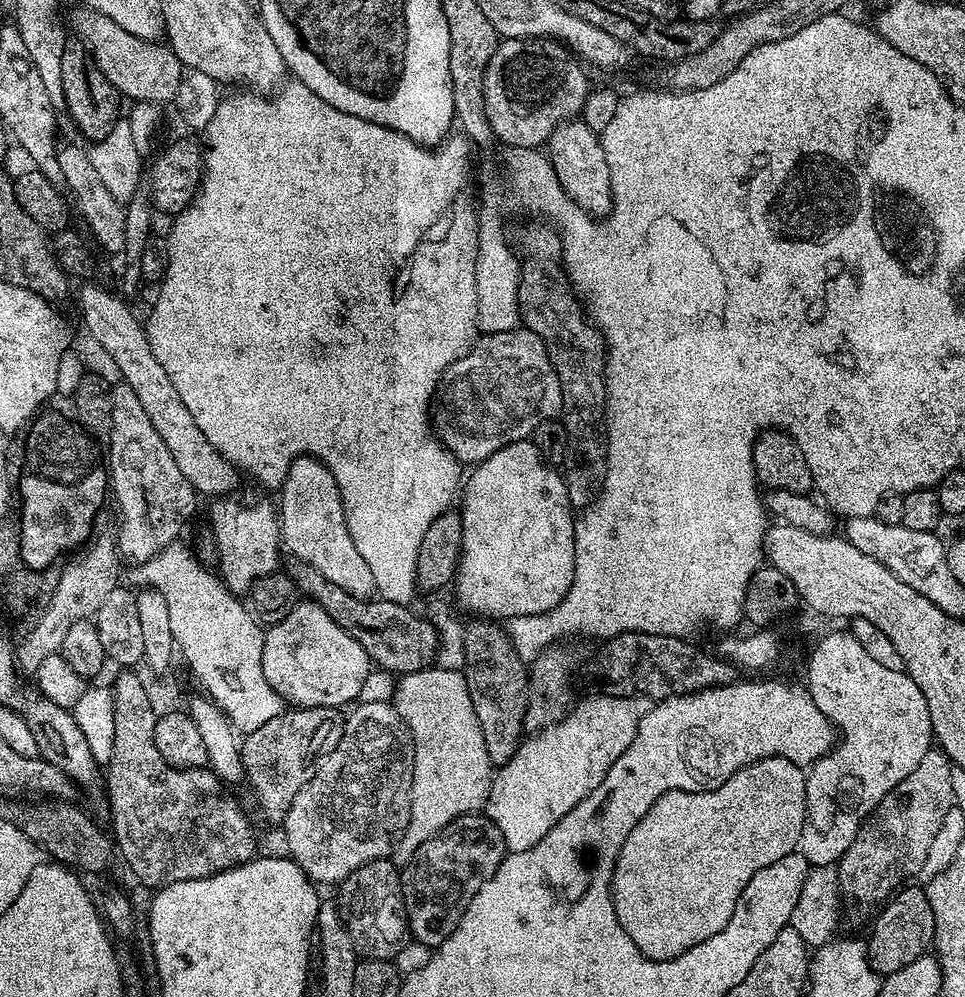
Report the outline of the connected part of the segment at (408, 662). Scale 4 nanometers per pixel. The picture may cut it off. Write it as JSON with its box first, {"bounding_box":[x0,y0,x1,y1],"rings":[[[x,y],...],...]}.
{"bounding_box":[286,559,436,674],"rings":[[[293,559],[292,565],[286,568],[289,578],[295,582],[296,591],[301,597],[307,598],[311,603],[322,606],[362,650],[366,650],[369,661],[388,672],[395,674],[407,674],[409,672],[424,672],[431,669],[434,664],[436,650],[436,633],[427,615],[419,616],[406,604],[395,604],[386,598],[368,599],[355,596],[342,586],[330,582],[330,578],[324,577],[319,570],[314,570],[306,562]]]}

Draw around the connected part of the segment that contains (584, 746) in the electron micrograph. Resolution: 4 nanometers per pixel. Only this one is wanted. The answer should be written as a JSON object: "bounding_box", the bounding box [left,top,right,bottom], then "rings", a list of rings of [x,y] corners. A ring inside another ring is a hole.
{"bounding_box":[486,694,649,852],"rings":[[[631,694],[607,695],[598,697],[596,704],[577,703],[567,716],[529,735],[514,758],[495,769],[486,815],[498,826],[508,852],[530,850],[542,842],[562,817],[604,781],[610,766],[634,742],[638,722],[646,718],[649,705]]]}

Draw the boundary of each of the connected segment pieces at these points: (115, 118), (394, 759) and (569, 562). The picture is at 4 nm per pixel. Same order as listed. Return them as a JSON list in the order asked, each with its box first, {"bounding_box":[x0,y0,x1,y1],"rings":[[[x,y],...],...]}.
[{"bounding_box":[62,39,122,142],"rings":[[[79,39],[67,41],[62,55],[62,84],[65,86],[65,107],[73,120],[85,133],[88,142],[107,139],[116,123],[122,119],[120,91],[106,78],[99,65],[92,59],[89,49]]]},{"bounding_box":[282,700,416,886],"rings":[[[366,700],[357,703],[351,709],[352,713],[347,713],[338,746],[315,765],[306,786],[298,790],[298,798],[290,802],[290,810],[282,817],[284,840],[288,843],[287,855],[317,886],[339,885],[351,872],[358,870],[358,866],[389,859],[410,822],[410,794],[416,761],[412,735],[391,703]]]},{"bounding_box":[454,439,576,622],"rings":[[[531,439],[519,440],[513,444],[502,446],[502,450],[490,454],[490,458],[481,460],[469,472],[472,473],[468,476],[468,485],[465,488],[463,485],[462,488],[464,505],[459,505],[458,508],[462,518],[462,550],[460,551],[460,565],[456,568],[454,581],[457,602],[466,611],[472,612],[468,614],[471,614],[473,617],[491,618],[496,622],[507,622],[515,616],[533,616],[534,614],[542,614],[543,612],[554,610],[554,606],[558,606],[558,602],[562,602],[562,598],[566,598],[566,594],[574,582],[574,534],[576,533],[576,520],[574,519],[574,509],[568,497],[568,491],[564,485],[563,475],[553,465],[544,463],[540,452],[536,449]]]}]

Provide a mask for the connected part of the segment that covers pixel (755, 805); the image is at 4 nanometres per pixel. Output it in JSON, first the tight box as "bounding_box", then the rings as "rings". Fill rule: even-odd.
{"bounding_box":[610,756,806,958],"rings":[[[771,756],[736,771],[722,786],[712,791],[668,791],[656,799],[654,806],[643,815],[638,824],[630,826],[622,834],[620,850],[618,850],[616,864],[614,864],[614,874],[610,878],[610,900],[612,900],[610,922],[620,924],[620,942],[637,944],[643,953],[664,958],[681,952],[681,949],[694,946],[695,943],[702,942],[704,937],[722,930],[722,926],[726,926],[726,922],[730,920],[730,914],[734,912],[734,906],[737,905],[738,898],[741,896],[742,890],[745,889],[746,883],[750,882],[750,878],[758,870],[773,865],[781,858],[793,855],[793,852],[799,847],[802,826],[805,825],[806,780],[805,769],[797,761],[781,756]]]}

